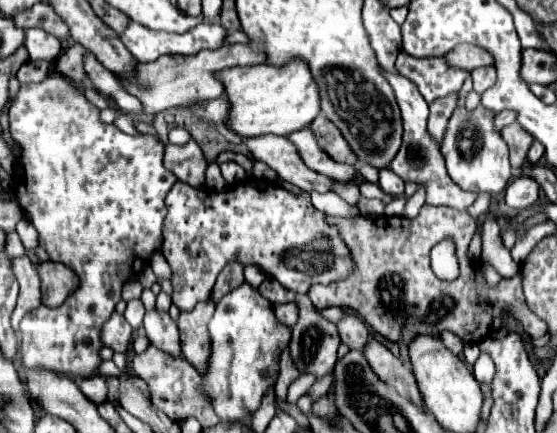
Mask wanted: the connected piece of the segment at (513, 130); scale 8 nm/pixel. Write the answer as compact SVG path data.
M518 122L510 124L510 126L504 126L502 128L502 138L506 140L506 144L510 146L510 164L512 168L520 168L534 138L532 134L528 134Z

